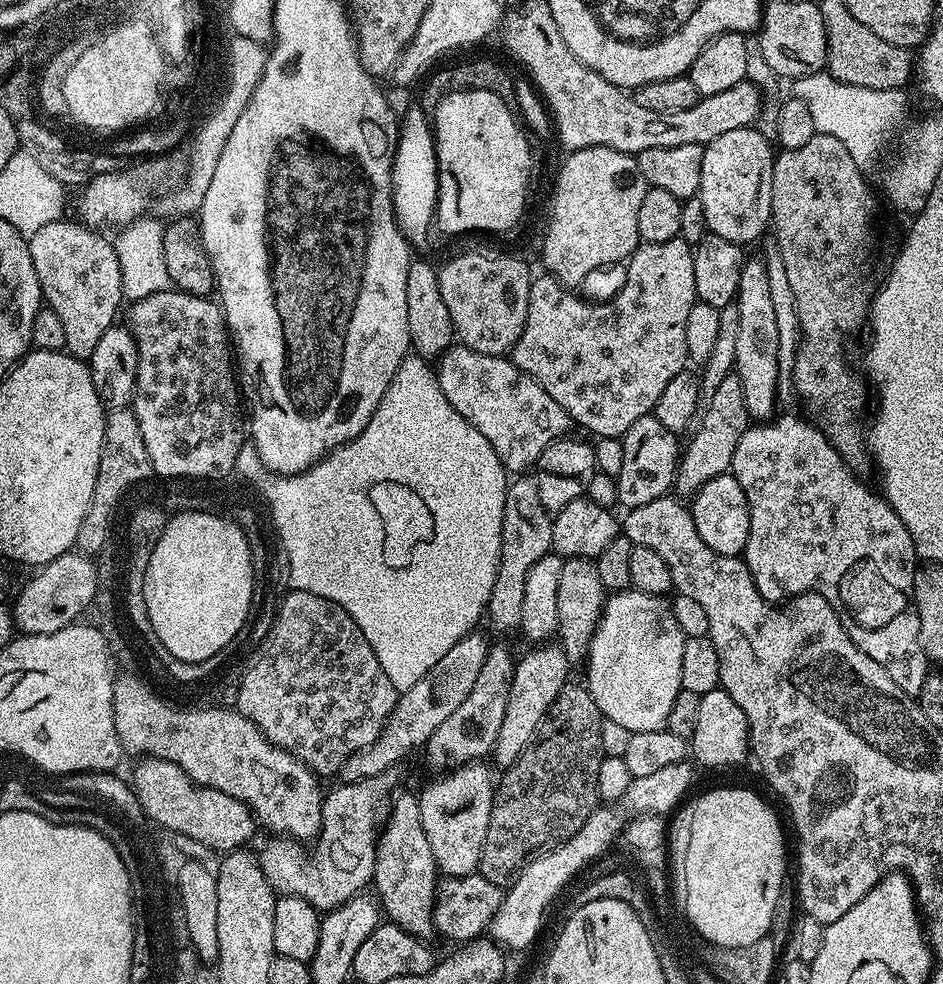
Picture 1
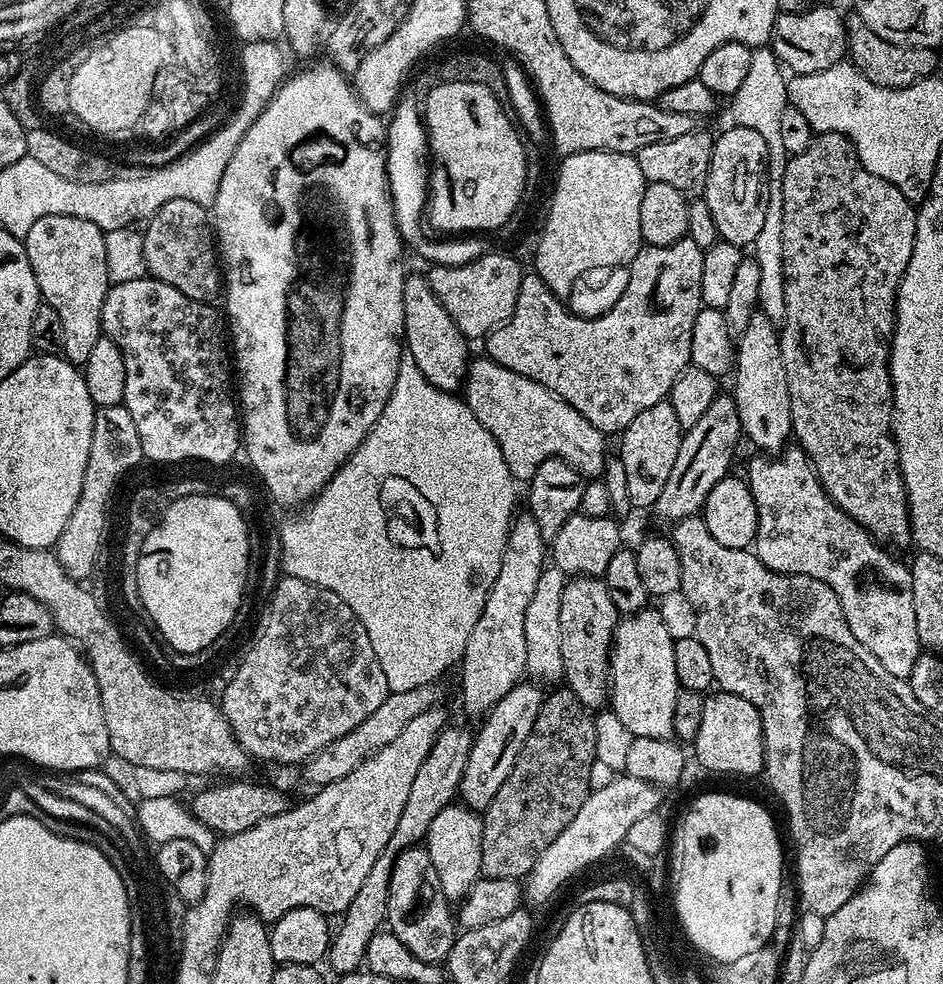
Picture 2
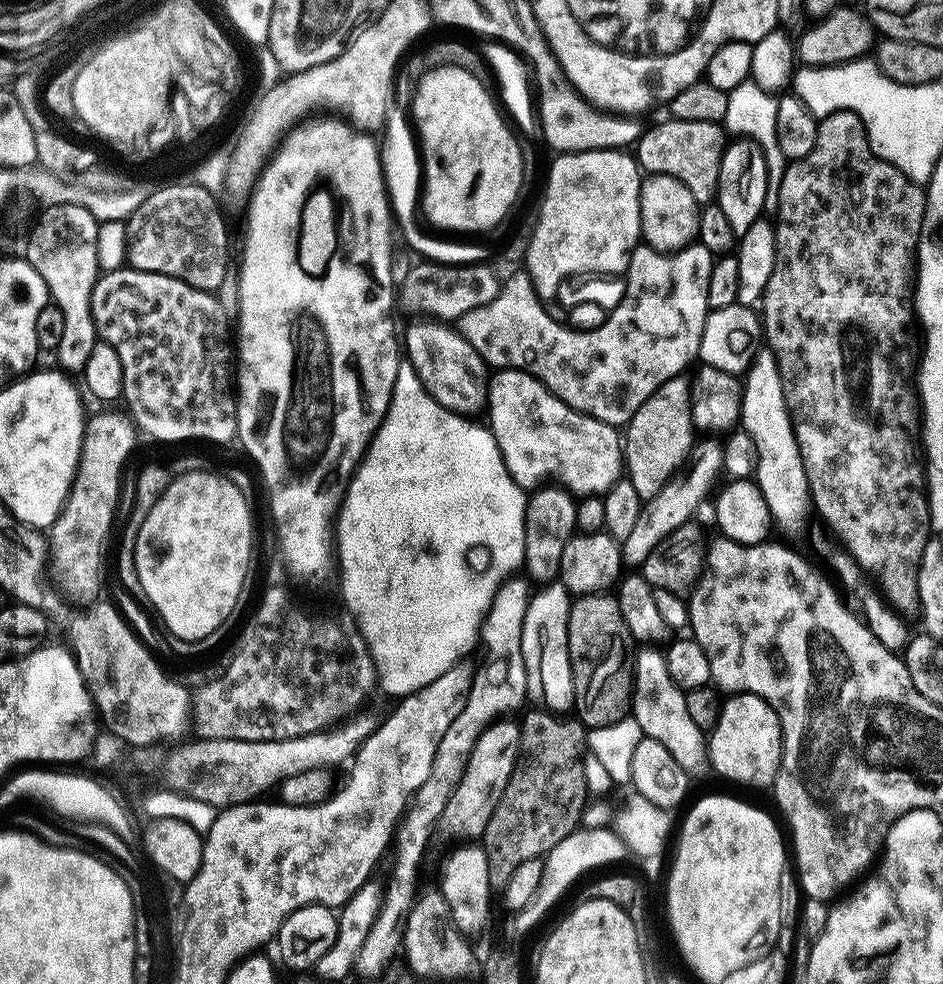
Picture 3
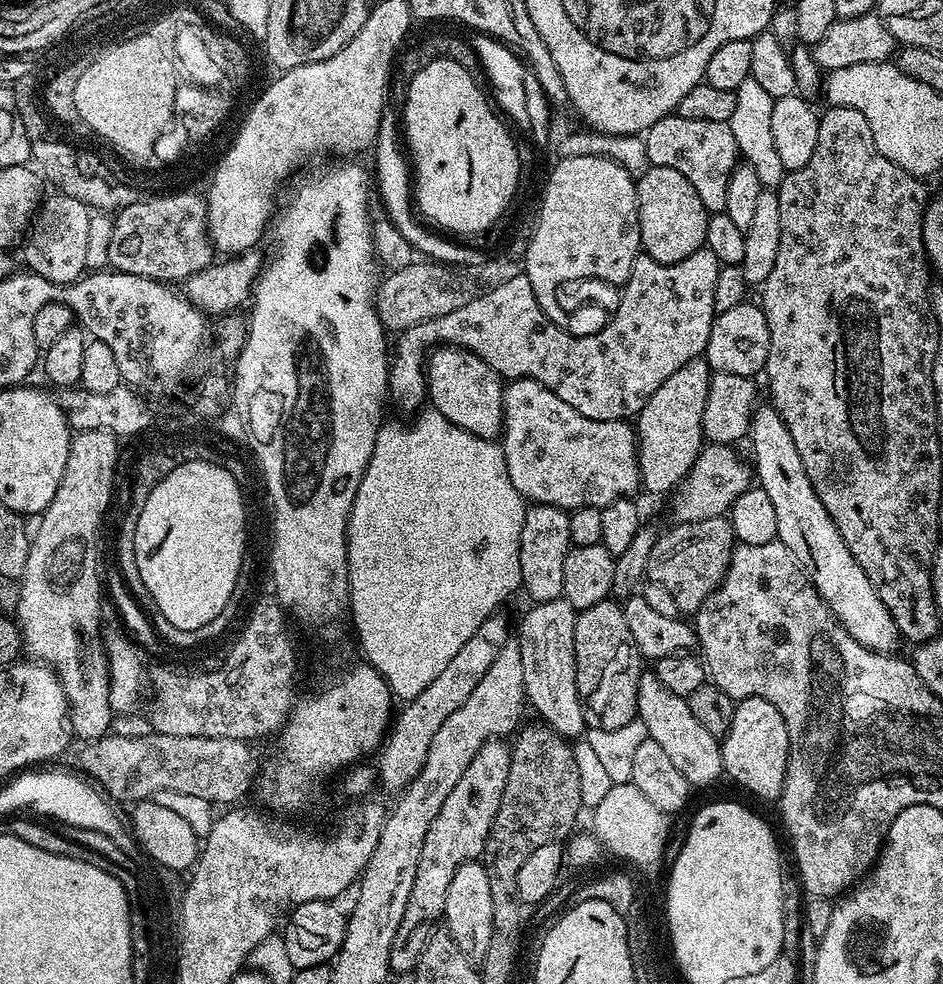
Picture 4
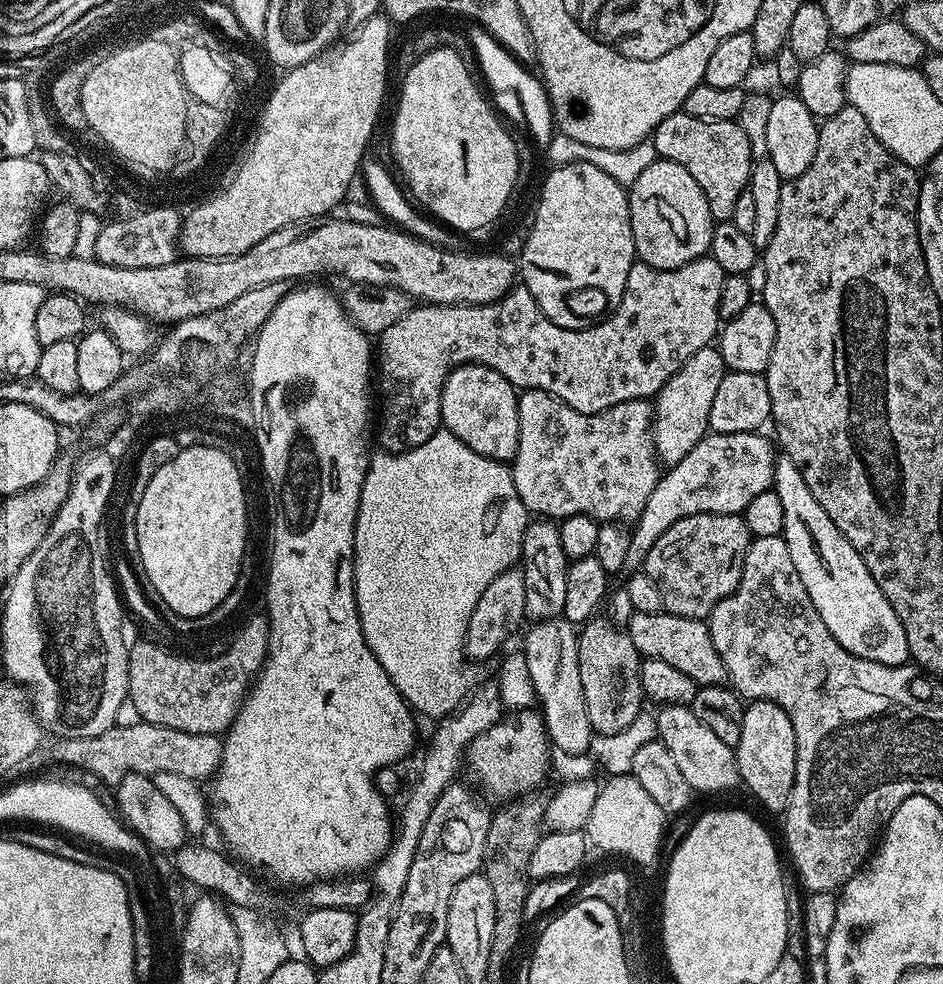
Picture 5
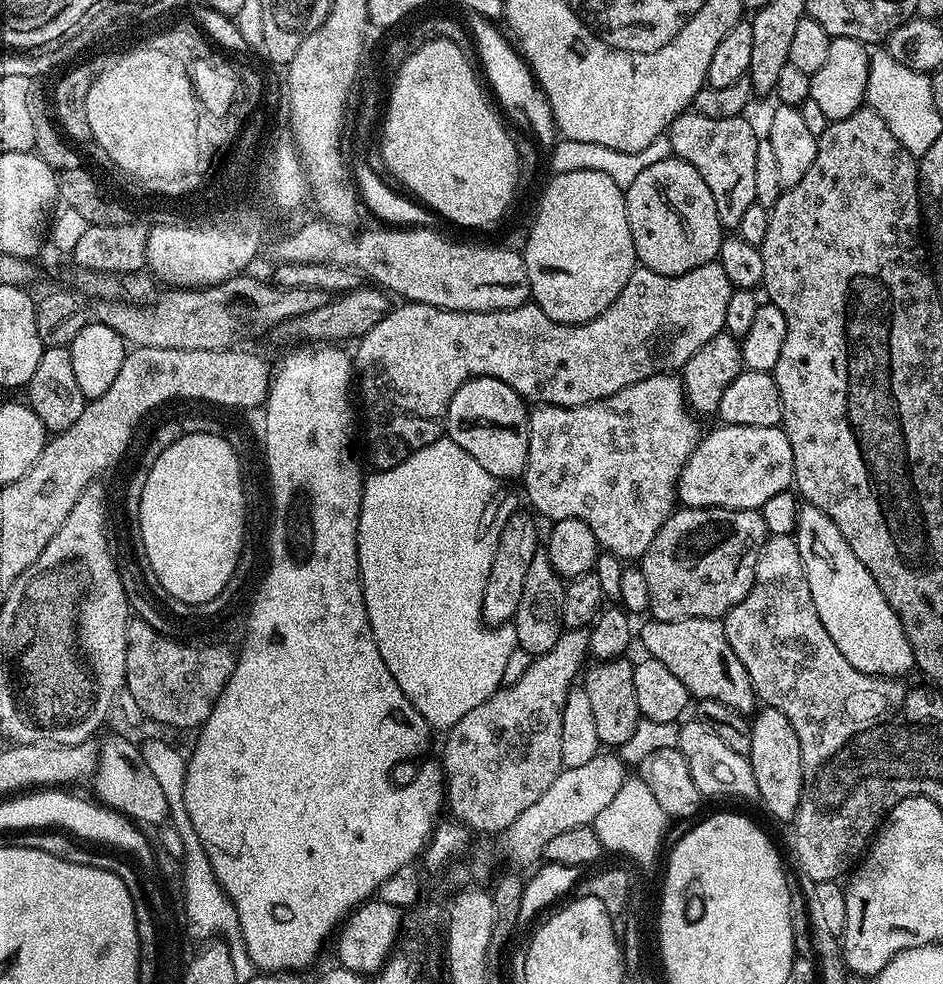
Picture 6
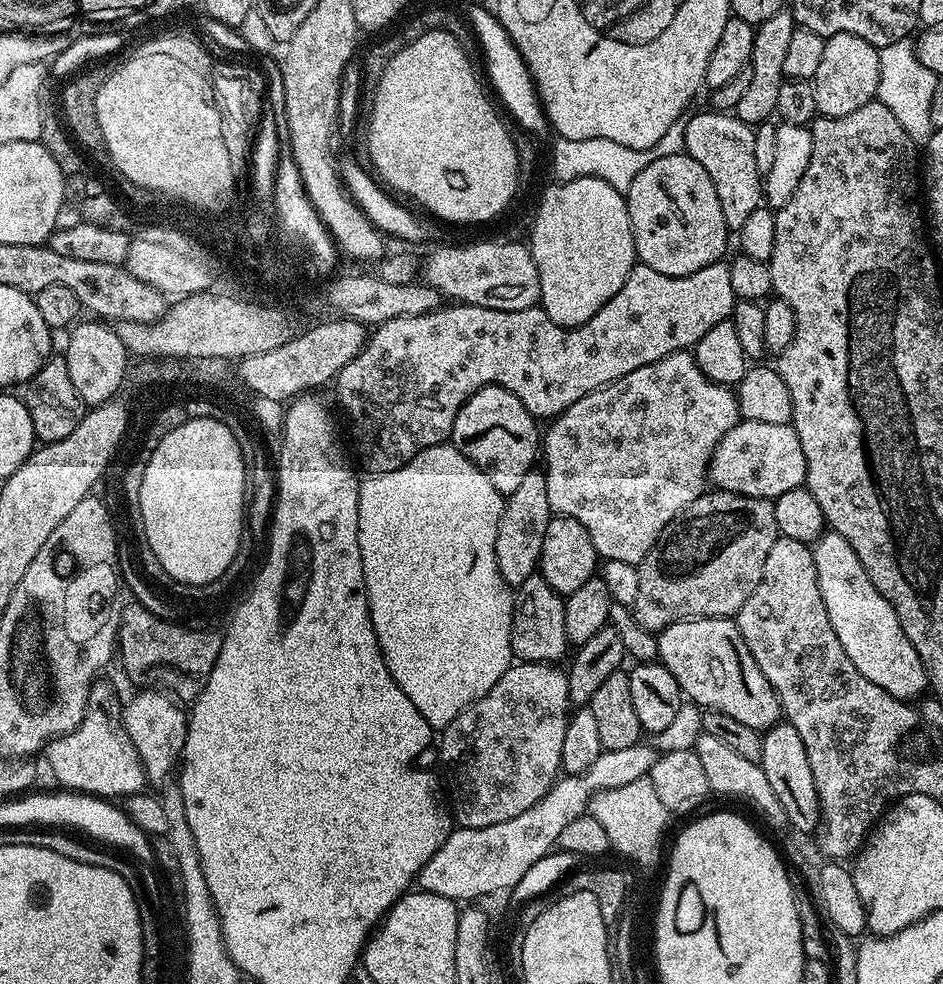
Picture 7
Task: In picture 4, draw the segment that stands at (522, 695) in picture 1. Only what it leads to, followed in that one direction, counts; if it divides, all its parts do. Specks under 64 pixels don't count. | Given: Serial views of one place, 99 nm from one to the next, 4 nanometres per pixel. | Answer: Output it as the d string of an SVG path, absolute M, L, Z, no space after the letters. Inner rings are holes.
M503 739L488 740L474 756L474 762L466 766L466 774L458 778L458 786L454 786L446 802L442 802L438 818L434 818L430 830L426 830L422 854L418 854L418 874L414 874L414 890L410 890L410 902L406 906L405 929L416 928L427 920L439 921L444 911L446 890L450 890L458 866L483 857L486 838L502 802L502 790L506 790L511 761L512 749Z

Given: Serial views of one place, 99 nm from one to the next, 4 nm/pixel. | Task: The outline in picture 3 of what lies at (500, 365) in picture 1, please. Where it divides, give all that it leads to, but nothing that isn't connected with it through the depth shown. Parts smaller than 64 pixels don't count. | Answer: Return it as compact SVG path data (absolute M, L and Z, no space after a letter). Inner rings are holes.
M502 368L493 371L488 378L488 403L486 405L487 427L491 428L498 442L498 450L506 462L506 470L525 490L537 487L547 476L557 476L559 483L577 497L600 496L608 487L621 479L625 471L622 436L617 425L607 424L593 416L582 414L566 402L562 402L531 372L519 372L517 368Z

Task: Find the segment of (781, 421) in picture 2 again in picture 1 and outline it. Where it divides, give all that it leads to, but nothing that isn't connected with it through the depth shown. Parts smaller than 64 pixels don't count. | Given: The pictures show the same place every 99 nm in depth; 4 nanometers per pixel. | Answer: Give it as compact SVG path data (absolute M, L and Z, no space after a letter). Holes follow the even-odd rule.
M745 259L740 293L734 303L741 318L734 372L742 382L742 394L746 394L746 410L753 421L771 420L777 411L776 387L780 384L780 360L776 355L780 352L782 325L774 314L774 298L770 298L770 278L767 277L763 259Z

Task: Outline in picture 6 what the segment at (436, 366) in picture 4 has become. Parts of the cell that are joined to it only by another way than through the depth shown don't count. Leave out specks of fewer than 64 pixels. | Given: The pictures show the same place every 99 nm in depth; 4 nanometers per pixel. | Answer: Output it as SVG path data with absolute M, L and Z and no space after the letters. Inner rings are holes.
M475 376L466 381L450 398L446 417L446 436L453 440L482 470L494 474L502 481L523 477L528 461L529 405L506 382L489 376Z

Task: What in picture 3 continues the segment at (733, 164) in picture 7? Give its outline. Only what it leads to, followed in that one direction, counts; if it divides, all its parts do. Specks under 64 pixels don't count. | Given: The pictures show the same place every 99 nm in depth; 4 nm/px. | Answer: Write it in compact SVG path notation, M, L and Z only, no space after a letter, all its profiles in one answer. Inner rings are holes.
M664 118L661 124L641 131L634 145L634 159L645 173L678 178L678 182L694 194L697 204L703 206L713 203L716 198L718 170L726 147L724 136L725 129L714 122L682 122Z

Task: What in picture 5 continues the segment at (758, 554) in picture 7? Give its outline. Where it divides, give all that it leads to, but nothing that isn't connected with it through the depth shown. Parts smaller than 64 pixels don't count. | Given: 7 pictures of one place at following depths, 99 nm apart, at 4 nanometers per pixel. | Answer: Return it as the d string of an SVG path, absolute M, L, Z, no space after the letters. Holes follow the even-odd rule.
M698 513L692 517L682 518L672 526L651 547L646 555L643 571L654 582L658 582L658 590L662 590L664 611L673 616L704 620L718 606L722 598L726 598L736 590L742 578L742 566L746 562L746 550L752 545L753 535L746 526L743 515L726 513Z

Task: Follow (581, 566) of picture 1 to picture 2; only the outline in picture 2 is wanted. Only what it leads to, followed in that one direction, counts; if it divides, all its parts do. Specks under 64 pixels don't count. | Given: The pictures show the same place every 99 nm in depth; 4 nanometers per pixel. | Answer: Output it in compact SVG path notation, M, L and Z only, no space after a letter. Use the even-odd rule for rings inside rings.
M577 576L569 579L562 590L562 606L559 608L559 627L562 641L562 670L563 683L582 702L582 706L589 710L600 710L610 700L610 657L612 655L612 641L616 625L622 619L620 613L610 598L610 590L606 590L603 579L595 576Z

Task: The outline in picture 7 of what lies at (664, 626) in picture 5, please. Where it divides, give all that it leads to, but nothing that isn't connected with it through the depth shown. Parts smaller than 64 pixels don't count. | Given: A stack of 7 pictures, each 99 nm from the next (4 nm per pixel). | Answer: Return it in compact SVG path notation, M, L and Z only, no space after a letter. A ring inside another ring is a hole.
M704 616L701 620L679 620L662 629L656 641L659 663L674 674L674 682L691 703L704 710L730 714L730 718L758 733L773 728L781 719L776 691L754 662L754 654L750 654L735 619Z

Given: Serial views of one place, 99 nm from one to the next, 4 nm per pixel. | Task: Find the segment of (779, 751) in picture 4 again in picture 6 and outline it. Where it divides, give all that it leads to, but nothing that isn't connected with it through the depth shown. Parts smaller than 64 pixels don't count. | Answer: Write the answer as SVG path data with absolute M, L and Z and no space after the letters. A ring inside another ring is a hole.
M761 707L751 717L750 723L752 733L747 758L754 770L756 796L764 803L765 810L774 819L795 821L804 789L804 771L798 734L794 734L794 726L790 726L790 718L786 718L786 714L782 714L782 710L777 708Z

